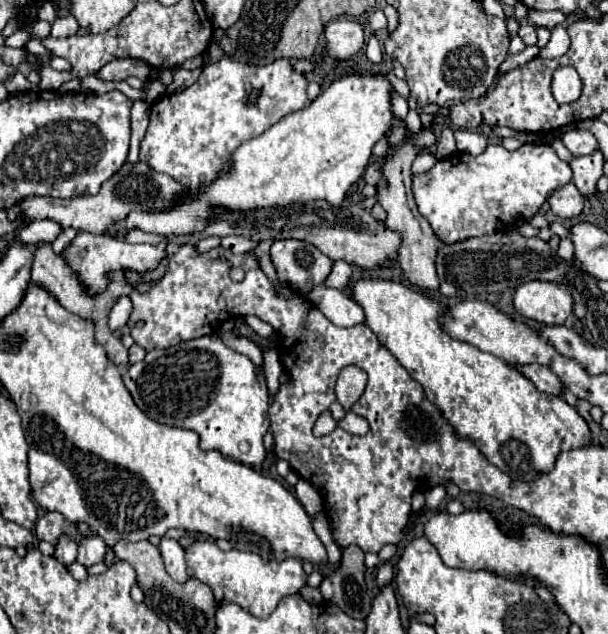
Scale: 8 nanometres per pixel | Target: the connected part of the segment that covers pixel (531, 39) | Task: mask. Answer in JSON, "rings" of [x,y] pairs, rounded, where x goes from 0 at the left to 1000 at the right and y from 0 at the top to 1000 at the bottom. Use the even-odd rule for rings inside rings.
{"rings":[[[859,36],[852,55],[859,58],[859,65],[862,65],[865,71],[882,71],[882,65],[885,65],[885,58],[882,58],[882,43],[878,43],[878,39],[868,39],[868,36]]]}

